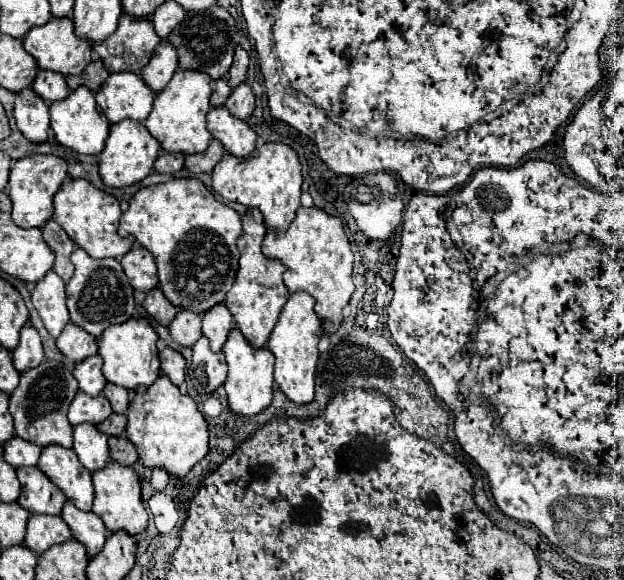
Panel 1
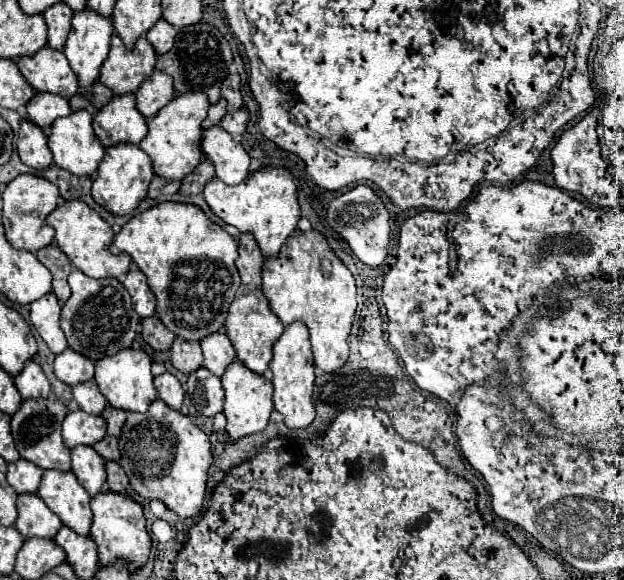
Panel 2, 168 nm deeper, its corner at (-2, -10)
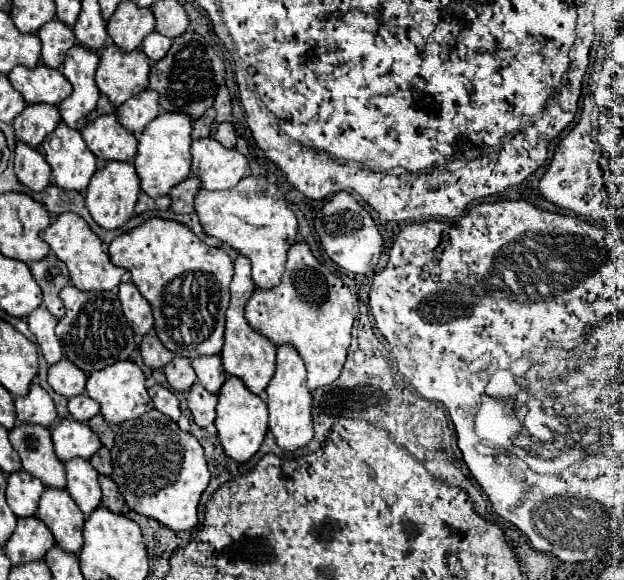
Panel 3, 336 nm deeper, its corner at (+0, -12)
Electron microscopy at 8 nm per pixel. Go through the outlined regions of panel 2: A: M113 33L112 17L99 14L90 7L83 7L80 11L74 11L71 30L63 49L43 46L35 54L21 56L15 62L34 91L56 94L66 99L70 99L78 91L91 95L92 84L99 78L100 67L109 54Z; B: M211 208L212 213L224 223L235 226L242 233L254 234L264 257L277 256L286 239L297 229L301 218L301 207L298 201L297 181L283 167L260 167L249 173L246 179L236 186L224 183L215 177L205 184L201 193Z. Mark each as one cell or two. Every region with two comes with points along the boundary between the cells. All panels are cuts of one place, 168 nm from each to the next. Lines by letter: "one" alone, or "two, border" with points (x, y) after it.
A: two, border (63, 49), (63, 54), (77, 78), (79, 90)
B: one

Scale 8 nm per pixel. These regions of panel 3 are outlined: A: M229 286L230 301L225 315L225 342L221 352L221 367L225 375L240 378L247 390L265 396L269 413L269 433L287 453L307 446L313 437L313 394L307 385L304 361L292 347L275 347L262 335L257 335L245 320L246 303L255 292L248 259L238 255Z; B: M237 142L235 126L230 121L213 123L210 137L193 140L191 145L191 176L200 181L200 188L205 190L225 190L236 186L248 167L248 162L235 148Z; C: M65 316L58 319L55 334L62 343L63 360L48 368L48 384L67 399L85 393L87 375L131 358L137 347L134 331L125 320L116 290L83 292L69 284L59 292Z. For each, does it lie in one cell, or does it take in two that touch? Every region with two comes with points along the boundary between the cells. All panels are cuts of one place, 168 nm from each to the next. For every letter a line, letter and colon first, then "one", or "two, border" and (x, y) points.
A: two, border (277, 347), (274, 372), (265, 387), (264, 395)
B: two, border (210, 137), (213, 137), (225, 147), (234, 147)
C: two, border (63, 357), (69, 359), (86, 375)

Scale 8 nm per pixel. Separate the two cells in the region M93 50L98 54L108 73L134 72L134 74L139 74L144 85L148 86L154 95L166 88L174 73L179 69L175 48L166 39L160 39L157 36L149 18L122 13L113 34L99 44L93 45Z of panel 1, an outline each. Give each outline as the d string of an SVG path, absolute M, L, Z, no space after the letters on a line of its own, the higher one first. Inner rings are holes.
M122 13L118 20L116 30L106 40L93 45L93 50L98 54L108 73L134 72L139 74L140 70L151 60L152 53L161 39L154 31L149 18L139 18Z
M161 39L151 60L140 70L140 78L151 92L158 94L166 88L174 73L178 70L178 56L175 48L166 39Z

